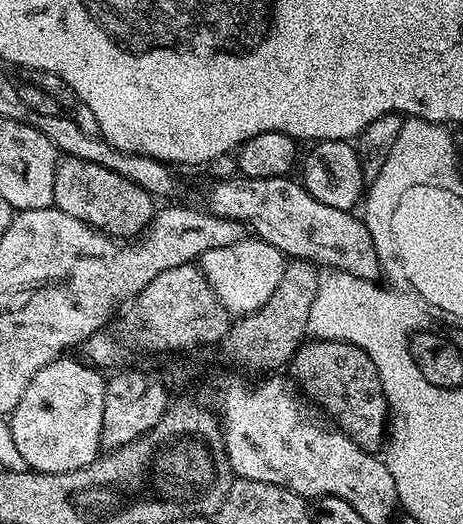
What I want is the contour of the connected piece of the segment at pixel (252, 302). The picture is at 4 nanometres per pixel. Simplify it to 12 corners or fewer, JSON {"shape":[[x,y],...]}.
{"shape":[[245,238],[210,250],[198,267],[229,314],[274,294],[286,257]]}

